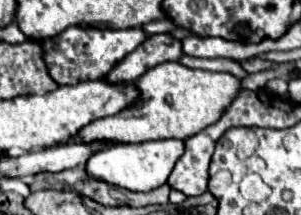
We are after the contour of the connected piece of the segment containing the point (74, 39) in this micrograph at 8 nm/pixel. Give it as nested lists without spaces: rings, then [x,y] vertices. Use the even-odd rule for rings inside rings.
[[[71,26],[69,30],[63,30],[61,34],[53,38],[41,40],[43,48],[43,62],[47,66],[49,76],[59,84],[77,84],[87,80],[99,80],[115,66],[115,62],[121,62],[129,50],[135,50],[143,40],[145,32],[141,28],[127,28],[127,30],[81,30],[79,26]]]

